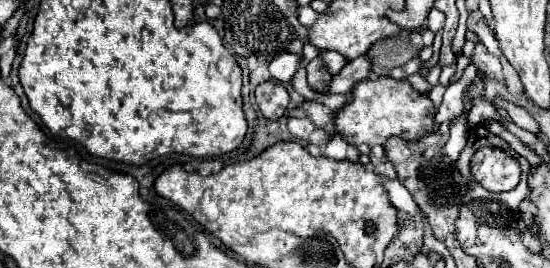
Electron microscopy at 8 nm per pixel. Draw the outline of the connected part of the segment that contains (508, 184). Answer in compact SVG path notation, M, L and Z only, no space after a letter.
M485 146L471 158L471 176L489 192L513 190L519 182L519 164L501 148Z

